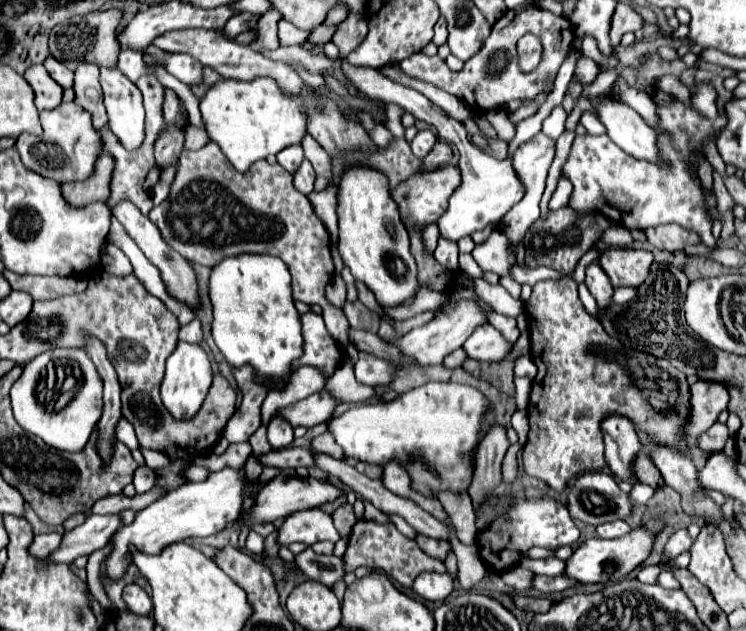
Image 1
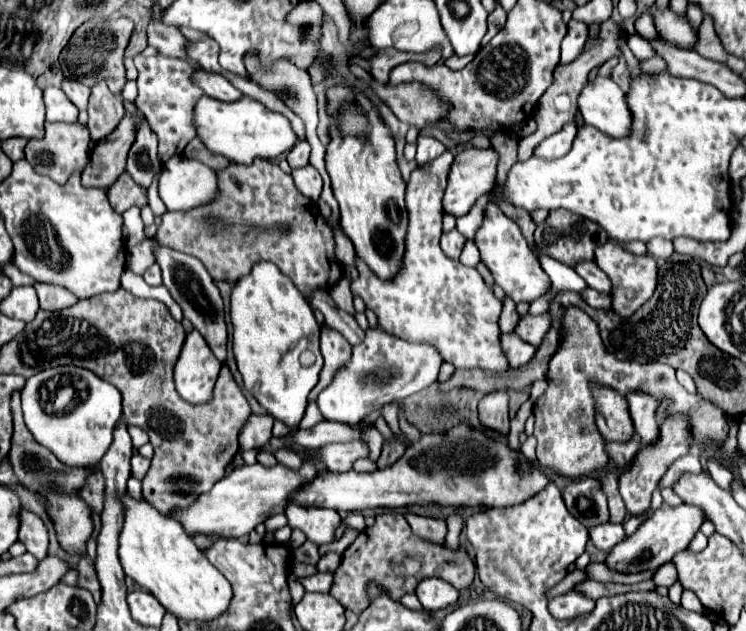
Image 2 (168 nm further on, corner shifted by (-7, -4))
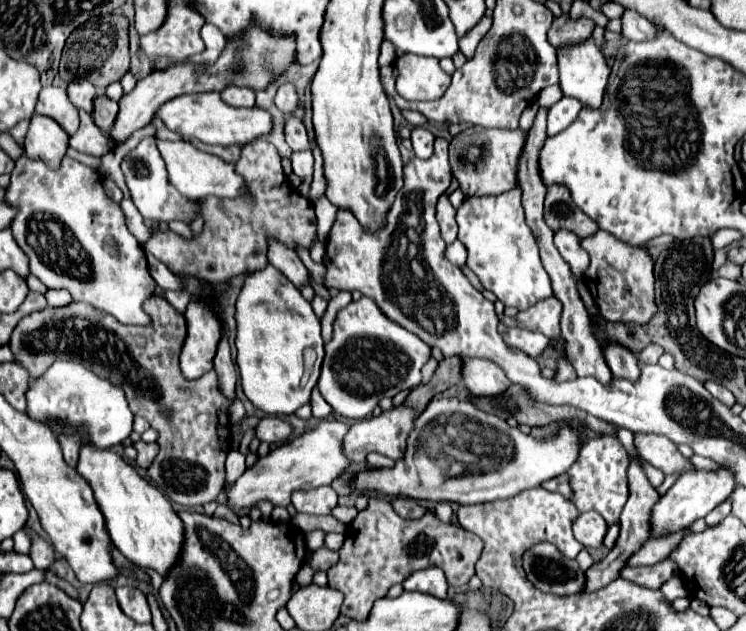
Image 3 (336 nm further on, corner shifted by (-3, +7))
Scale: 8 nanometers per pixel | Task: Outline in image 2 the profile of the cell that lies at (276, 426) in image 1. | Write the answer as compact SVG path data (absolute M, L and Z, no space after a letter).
M271 262L255 264L231 292L233 354L243 376L245 388L275 418L293 428L299 426L307 396L319 382L323 368L320 352L320 325L311 306L303 300L297 286L287 280Z

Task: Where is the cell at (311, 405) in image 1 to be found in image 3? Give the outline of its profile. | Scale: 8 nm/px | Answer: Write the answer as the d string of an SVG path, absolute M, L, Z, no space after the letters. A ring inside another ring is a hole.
M363 297L359 301L351 301L347 307L343 307L337 313L335 323L333 323L333 339L325 345L325 359L323 359L321 377L319 377L317 387L323 395L323 399L333 407L333 413L343 415L347 419L365 419L377 407L381 395L393 397L399 391L419 385L421 383L421 367L429 361L429 357L431 357L431 347L425 341L421 341L419 337L415 337L411 331L403 329L401 325L389 321L379 311L375 301L371 301L369 297ZM333 369L339 369L339 373L345 373L345 387L337 379L337 373Z

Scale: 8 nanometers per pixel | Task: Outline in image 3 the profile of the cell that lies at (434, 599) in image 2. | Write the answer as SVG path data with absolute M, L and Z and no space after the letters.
M427 567L423 571L415 571L405 583L405 591L429 593L437 599L447 599L447 577L439 567Z

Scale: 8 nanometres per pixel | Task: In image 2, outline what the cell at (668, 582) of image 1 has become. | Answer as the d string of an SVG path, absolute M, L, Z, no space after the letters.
M684 590L681 596L681 606L687 610L703 613L704 607L696 594L691 590Z

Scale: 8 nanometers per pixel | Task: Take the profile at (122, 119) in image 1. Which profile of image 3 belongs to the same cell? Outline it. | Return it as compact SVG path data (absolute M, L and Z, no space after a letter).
M145 137L141 139L141 143L131 149L123 163L121 169L125 173L125 181L127 187L131 191L133 203L137 205L137 209L141 211L141 215L145 219L153 219L153 221L173 221L173 219L183 219L189 221L195 213L197 213L197 205L195 201L185 199L179 191L175 191L175 187L167 181L167 171L165 171L165 163L159 155L159 149L155 149L155 137Z

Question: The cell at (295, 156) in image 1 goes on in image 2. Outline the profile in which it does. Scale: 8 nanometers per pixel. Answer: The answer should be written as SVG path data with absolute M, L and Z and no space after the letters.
M303 140L303 142L297 142L295 146L293 146L293 150L289 152L289 156L287 156L287 162L289 162L289 166L291 168L303 168L303 166L307 166L309 164L309 144Z

